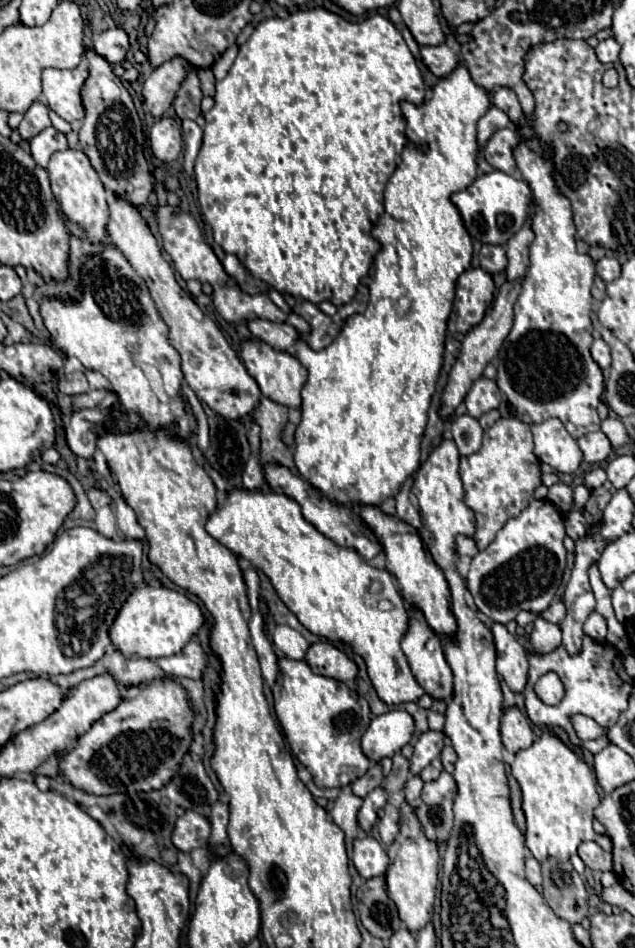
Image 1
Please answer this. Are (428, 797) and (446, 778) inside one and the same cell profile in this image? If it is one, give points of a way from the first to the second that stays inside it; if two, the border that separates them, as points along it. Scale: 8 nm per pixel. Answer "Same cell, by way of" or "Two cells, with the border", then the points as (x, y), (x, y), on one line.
Same cell, by way of (437, 787)

